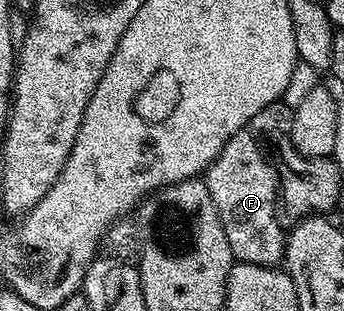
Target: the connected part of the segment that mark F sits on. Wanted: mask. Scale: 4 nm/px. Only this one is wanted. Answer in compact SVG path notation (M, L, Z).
M249 129L236 132L228 140L228 144L220 148L220 156L216 156L216 160L204 171L204 181L212 196L212 204L216 204L216 212L220 216L224 236L228 236L228 244L232 248L235 259L257 266L277 267L286 256L286 234L278 223L278 210L280 214L278 176L259 148L257 140L250 135Z

